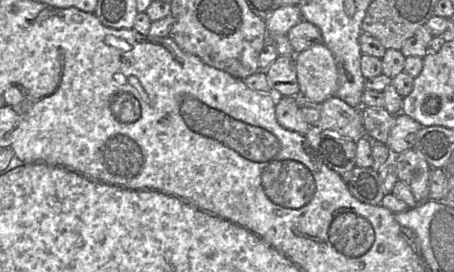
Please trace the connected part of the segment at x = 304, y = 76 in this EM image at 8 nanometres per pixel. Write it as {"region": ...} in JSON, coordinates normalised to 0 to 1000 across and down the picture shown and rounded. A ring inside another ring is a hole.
{"region":[[[703,158],[648,202],[659,309],[659,349],[709,382],[738,353],[744,261],[731,191]]]}

